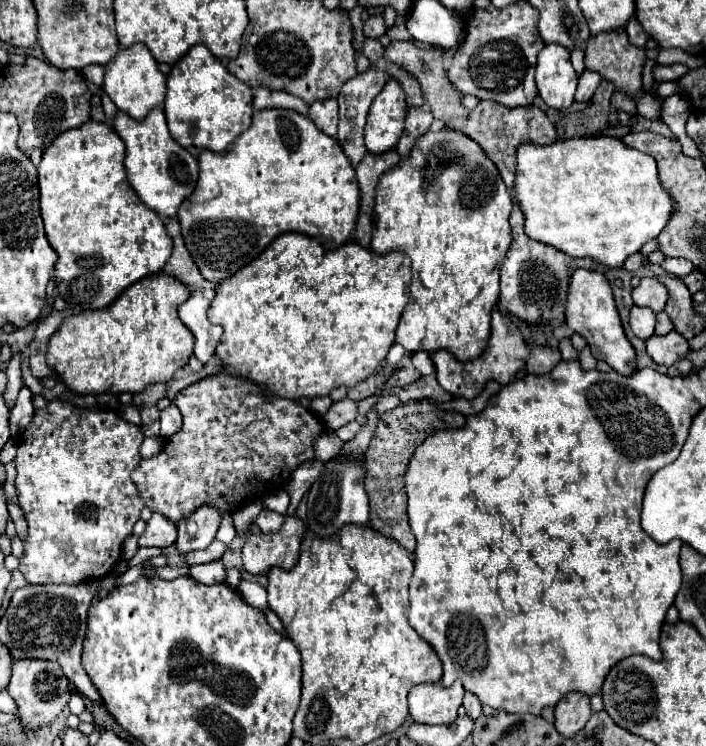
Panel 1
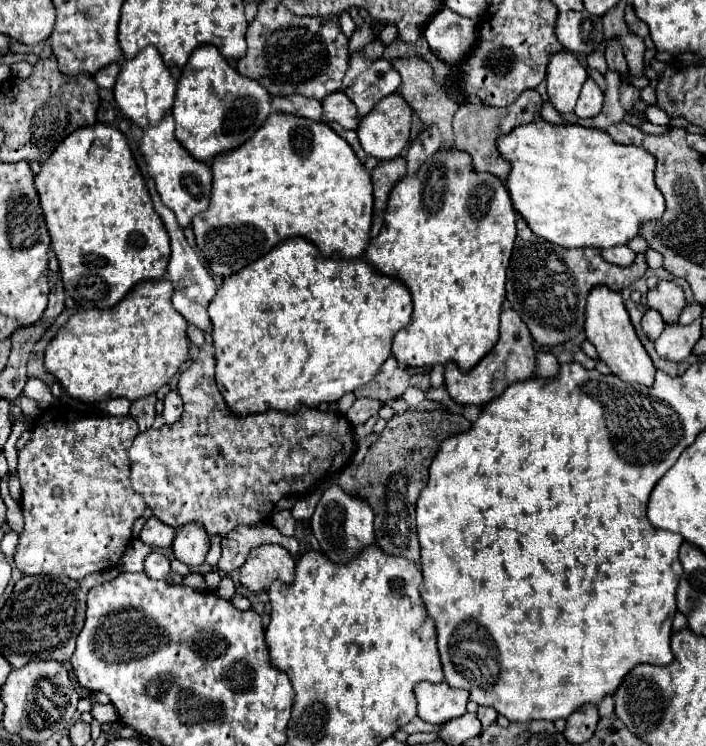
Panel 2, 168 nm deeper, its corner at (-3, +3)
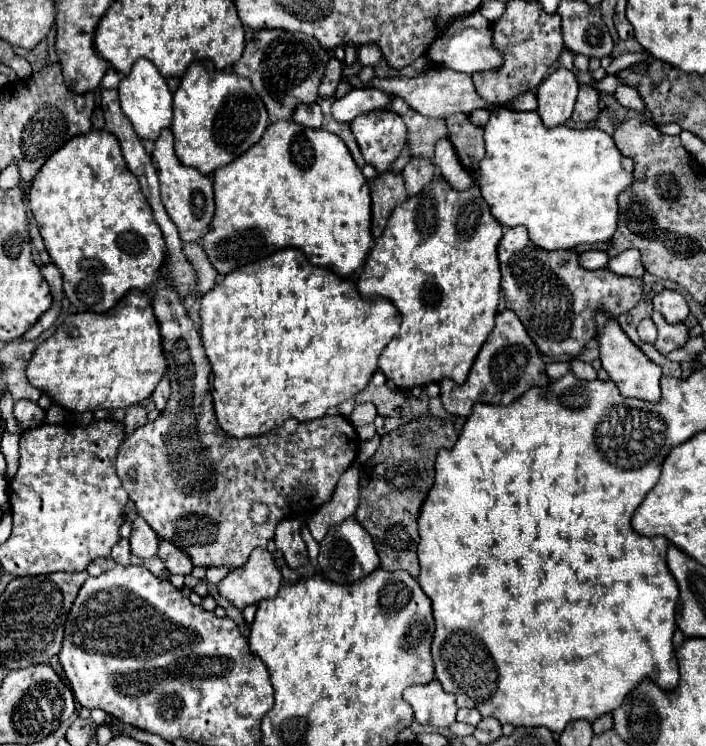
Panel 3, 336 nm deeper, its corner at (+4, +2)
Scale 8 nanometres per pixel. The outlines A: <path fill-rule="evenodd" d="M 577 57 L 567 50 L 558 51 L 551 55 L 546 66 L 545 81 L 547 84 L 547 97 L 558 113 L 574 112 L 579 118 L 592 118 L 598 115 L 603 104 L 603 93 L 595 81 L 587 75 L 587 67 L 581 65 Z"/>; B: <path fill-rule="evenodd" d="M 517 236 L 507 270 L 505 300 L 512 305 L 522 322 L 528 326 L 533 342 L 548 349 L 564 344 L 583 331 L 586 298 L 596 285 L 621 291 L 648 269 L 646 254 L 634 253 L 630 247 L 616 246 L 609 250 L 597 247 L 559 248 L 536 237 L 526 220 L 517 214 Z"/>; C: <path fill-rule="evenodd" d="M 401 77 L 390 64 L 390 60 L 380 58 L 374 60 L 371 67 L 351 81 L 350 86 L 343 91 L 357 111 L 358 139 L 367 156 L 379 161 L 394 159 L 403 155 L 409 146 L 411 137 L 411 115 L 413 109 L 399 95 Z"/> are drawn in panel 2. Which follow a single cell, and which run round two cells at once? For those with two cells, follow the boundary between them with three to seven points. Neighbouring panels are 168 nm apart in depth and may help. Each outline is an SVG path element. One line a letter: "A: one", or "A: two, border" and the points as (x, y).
A: two, border (588, 77), (581, 86), (573, 111)
B: two, border (601, 250), (600, 255), (608, 262), (622, 267), (631, 265), (637, 253)
C: two, border (398, 92), (386, 94), (358, 123)

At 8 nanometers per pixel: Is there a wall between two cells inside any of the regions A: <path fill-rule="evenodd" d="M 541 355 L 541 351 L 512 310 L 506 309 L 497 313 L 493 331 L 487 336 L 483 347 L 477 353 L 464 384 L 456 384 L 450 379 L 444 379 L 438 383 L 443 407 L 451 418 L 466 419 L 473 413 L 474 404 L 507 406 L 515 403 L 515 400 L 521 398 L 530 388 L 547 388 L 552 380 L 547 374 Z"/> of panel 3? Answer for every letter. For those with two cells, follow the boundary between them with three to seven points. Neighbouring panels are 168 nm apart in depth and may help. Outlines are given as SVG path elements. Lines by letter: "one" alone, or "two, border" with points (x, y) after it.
A: one

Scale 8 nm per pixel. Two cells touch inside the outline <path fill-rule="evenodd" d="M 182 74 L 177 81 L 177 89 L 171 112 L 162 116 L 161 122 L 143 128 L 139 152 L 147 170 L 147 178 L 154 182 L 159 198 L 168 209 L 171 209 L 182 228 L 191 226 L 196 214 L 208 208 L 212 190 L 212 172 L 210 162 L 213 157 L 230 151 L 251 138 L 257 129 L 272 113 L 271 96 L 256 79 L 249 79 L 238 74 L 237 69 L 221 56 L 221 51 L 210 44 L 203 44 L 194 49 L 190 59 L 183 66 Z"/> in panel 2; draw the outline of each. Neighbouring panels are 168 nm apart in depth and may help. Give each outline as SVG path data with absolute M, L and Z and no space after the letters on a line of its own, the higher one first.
M210 44L196 47L182 69L182 77L177 81L171 114L175 119L176 139L198 161L210 163L213 157L243 145L273 112L270 105L271 96L265 87L256 79L249 79L249 77L238 74L237 69L232 67L229 60L221 56L221 51Z
M171 112L162 116L158 124L143 128L140 142L137 142L137 151L145 164L147 178L154 182L162 204L173 211L182 228L191 226L195 215L208 208L212 190L210 163L194 159L178 142L175 137L175 119Z

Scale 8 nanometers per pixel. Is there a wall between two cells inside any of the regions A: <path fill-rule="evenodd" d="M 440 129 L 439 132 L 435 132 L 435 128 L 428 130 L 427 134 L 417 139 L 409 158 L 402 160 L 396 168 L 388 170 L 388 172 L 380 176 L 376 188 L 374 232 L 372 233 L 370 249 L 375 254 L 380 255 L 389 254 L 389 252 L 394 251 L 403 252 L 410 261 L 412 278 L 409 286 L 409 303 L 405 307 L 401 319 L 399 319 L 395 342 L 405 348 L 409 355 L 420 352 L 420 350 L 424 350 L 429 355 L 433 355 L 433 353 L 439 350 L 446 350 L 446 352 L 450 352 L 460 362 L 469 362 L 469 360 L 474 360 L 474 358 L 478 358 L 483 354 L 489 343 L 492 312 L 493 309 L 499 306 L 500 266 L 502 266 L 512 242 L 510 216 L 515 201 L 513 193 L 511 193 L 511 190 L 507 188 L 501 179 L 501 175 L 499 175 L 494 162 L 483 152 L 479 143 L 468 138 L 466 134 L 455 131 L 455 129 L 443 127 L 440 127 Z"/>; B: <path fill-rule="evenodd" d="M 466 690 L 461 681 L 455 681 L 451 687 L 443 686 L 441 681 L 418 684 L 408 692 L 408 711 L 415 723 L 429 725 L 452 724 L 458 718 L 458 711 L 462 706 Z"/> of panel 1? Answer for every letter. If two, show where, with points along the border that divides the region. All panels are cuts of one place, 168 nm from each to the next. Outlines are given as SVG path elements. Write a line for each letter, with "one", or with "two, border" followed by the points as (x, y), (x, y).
A: one
B: one

